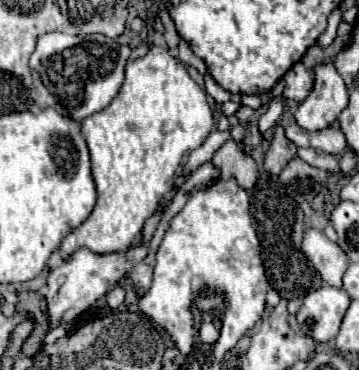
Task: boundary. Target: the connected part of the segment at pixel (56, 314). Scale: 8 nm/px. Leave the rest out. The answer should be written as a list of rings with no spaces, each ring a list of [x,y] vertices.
[[[152,215],[146,225],[144,225],[144,237],[142,243],[138,247],[132,247],[124,253],[112,253],[112,255],[94,255],[88,249],[78,249],[68,261],[64,261],[58,267],[58,283],[54,283],[54,277],[48,281],[48,295],[46,295],[46,303],[48,303],[48,321],[50,321],[50,329],[56,329],[62,323],[70,323],[74,321],[78,315],[82,315],[86,309],[90,309],[92,303],[96,303],[100,297],[104,297],[108,293],[110,287],[118,285],[122,281],[122,277],[130,277],[132,285],[136,287],[136,293],[142,295],[146,293],[146,289],[150,289],[150,281],[152,281],[152,271],[136,271],[146,255],[146,243],[152,239],[152,233],[156,231],[156,225],[160,221],[160,215]]]

